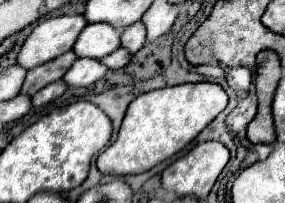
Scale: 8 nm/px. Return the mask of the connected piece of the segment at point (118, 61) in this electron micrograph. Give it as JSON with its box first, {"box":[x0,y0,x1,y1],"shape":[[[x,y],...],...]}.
{"box":[101,48,131,70],"shape":[[[117,48],[113,54],[105,56],[105,58],[101,60],[101,64],[105,64],[105,66],[111,68],[111,70],[117,70],[117,68],[127,66],[129,60],[131,60],[131,54],[129,54],[125,48]]]}

